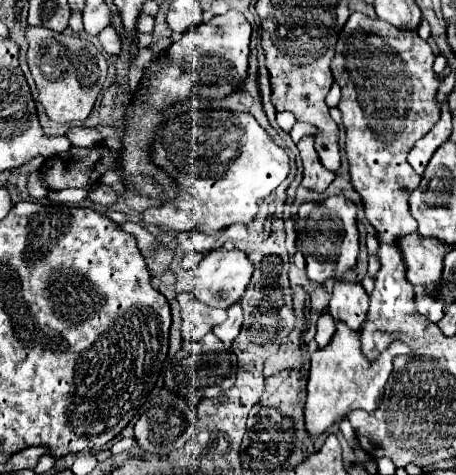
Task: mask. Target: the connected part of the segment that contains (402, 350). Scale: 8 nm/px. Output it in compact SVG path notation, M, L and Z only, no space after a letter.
M337 323L337 331L331 343L325 349L319 349L311 357L311 371L307 381L307 401L305 401L305 429L311 439L323 435L331 425L345 419L351 411L375 411L381 403L385 383L393 371L393 359L407 355L409 347L401 341L395 341L385 349L373 363L361 351L359 331L351 331L345 323Z

